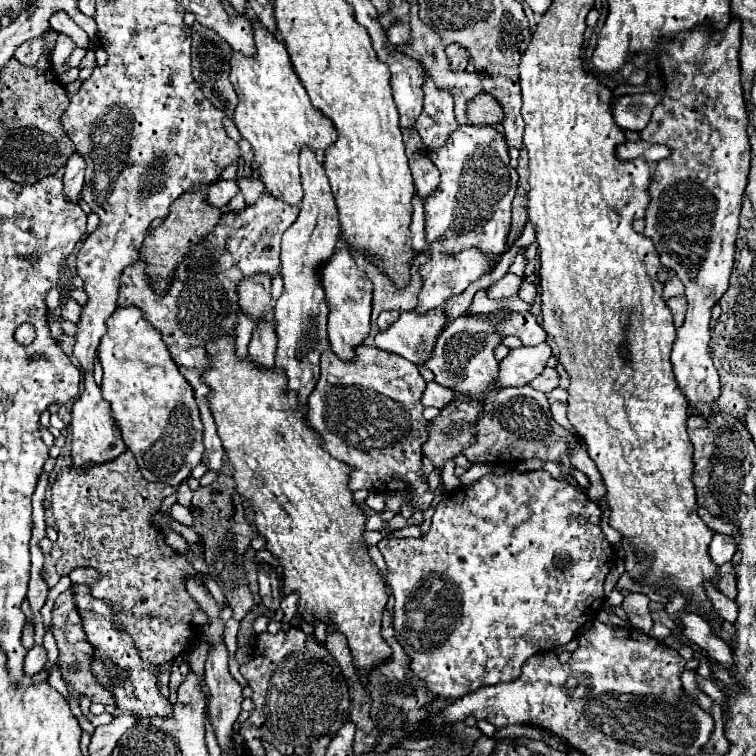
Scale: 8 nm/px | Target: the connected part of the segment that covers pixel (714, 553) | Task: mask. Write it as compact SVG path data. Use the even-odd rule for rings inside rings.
M715 534L711 544L709 544L709 556L717 566L723 566L725 562L729 562L735 554L735 542L731 536L725 534Z

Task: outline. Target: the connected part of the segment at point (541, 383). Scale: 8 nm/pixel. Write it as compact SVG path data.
M547 366L529 386L535 388L535 390L541 390L545 394L549 394L551 390L555 390L559 386L559 372L555 368L549 368Z

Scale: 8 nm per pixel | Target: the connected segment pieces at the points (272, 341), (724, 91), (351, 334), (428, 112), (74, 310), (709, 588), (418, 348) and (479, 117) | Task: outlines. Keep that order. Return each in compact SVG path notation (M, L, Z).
M261 318L255 324L251 342L249 342L249 358L255 366L271 368L275 360L275 348L277 348L277 336L275 336L275 320L273 318Z
M731 22L723 30L711 30L711 26L695 26L683 34L675 34L671 42L659 42L659 76L663 80L665 96L655 106L651 122L641 132L641 138L647 142L657 142L669 146L673 152L669 158L661 160L653 172L649 184L649 208L645 214L643 234L653 240L661 264L675 270L679 280L685 284L687 296L687 314L683 326L677 330L673 342L671 364L679 388L687 396L689 404L701 412L711 414L713 402L719 398L719 376L709 354L709 320L711 308L719 302L729 286L729 276L735 262L735 236L739 228L741 196L747 186L749 172L749 138L747 138L747 108L741 88L741 70L739 70L739 22Z
M343 248L337 250L331 260L321 268L321 284L325 290L325 298L329 304L329 342L331 350L343 360L355 360L355 348L363 344L363 340L371 332L371 294L373 284L363 270L355 264L353 256Z
M425 74L423 90L425 90L423 112L415 122L415 130L429 150L437 150L459 126L453 116L453 98L447 90L437 88L429 74Z
M69 298L67 302L61 302L61 316L63 320L69 320L73 324L79 322L79 314L81 314L81 306L75 304L73 298Z
M706 581L704 588L708 598L711 600L713 608L726 621L734 623L738 616L738 606L735 600L727 598L719 592L715 586Z
M443 306L421 316L415 312L403 312L393 326L373 338L373 344L381 350L389 350L407 358L417 366L423 366L427 358L431 358L435 338L445 330L447 324L449 320Z
M487 92L477 94L469 106L467 106L467 116L473 124L489 124L497 126L503 122L503 108L501 104Z

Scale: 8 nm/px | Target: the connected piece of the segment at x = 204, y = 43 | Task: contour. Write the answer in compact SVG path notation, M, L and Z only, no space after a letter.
M197 20L193 22L191 26L191 68L193 68L193 78L195 82L201 86L201 92L205 94L205 98L219 110L225 112L227 118L233 120L233 112L235 112L235 106L237 106L237 94L235 90L231 88L231 82L229 82L229 58L231 58L231 46L219 38L219 34L215 34L211 28L199 24Z

